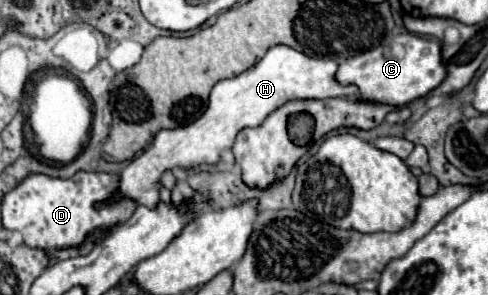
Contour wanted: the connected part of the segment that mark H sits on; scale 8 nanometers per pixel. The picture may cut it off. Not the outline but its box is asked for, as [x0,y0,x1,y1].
[119,46,359,208]

